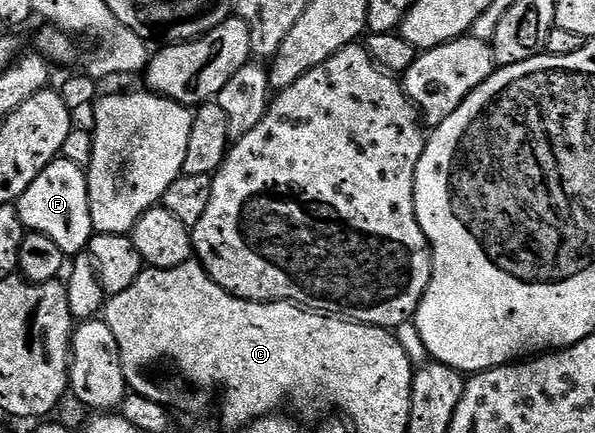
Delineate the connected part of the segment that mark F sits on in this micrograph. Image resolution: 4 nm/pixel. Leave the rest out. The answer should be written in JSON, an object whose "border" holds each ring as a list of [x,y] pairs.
{"border":[[[62,156],[46,166],[25,188],[25,192],[17,203],[19,218],[24,227],[32,234],[49,236],[61,248],[64,256],[79,256],[88,249],[95,234],[95,225],[91,219],[91,205],[89,204],[89,188],[84,167],[65,160]]]}

